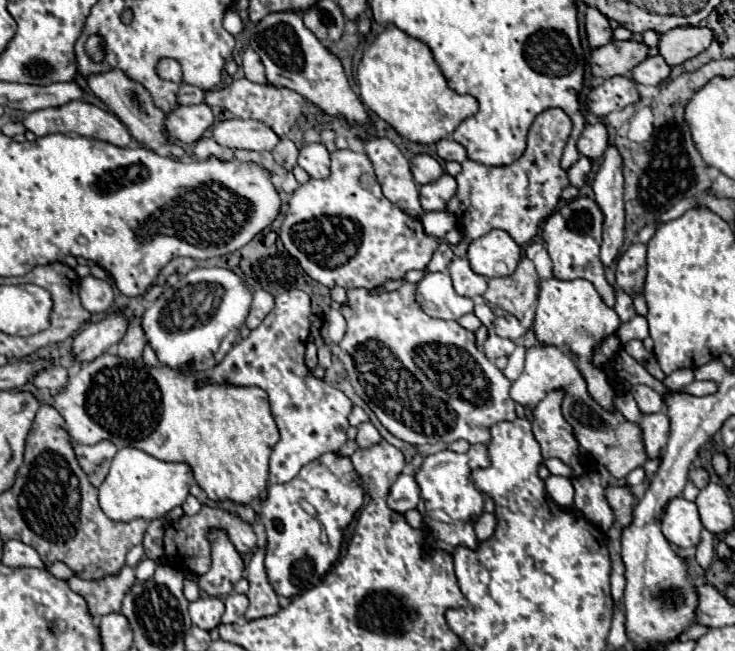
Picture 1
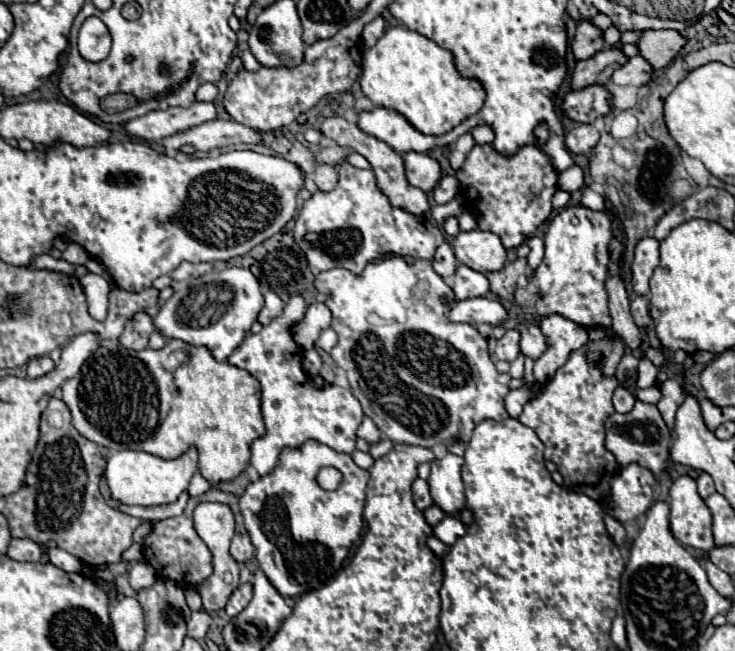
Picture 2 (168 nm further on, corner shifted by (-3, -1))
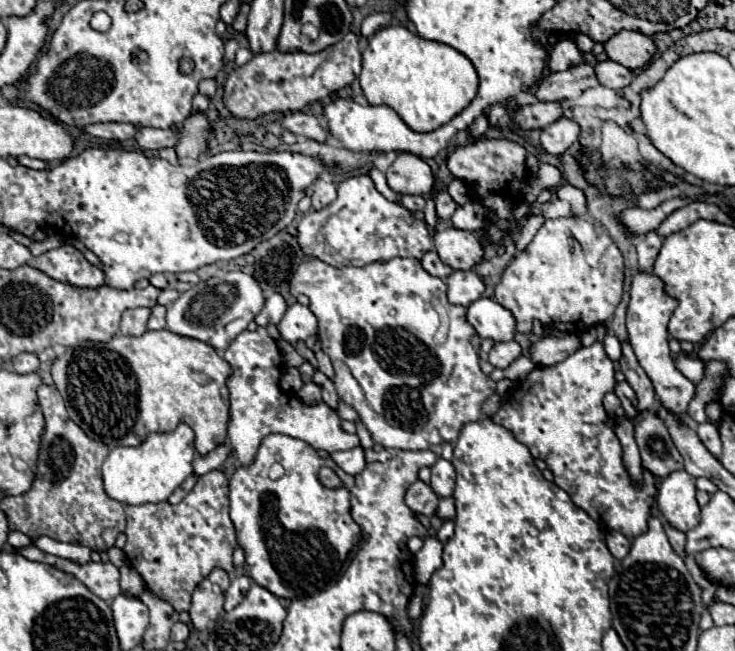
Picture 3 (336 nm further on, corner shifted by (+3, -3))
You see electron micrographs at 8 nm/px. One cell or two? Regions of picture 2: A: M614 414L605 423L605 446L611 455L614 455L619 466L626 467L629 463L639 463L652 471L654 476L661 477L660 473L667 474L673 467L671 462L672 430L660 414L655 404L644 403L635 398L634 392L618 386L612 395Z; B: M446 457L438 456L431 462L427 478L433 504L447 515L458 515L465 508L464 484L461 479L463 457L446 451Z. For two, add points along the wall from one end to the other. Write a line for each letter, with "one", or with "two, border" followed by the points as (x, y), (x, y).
A: two, border (636, 399), (628, 412), (614, 412)
B: one

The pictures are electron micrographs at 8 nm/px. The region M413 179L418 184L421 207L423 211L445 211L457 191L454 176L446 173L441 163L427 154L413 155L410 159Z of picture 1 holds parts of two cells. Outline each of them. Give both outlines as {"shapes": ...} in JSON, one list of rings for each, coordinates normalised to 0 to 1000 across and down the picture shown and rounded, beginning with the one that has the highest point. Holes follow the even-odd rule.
{"shapes":[[[[581,237],[562,238],[558,244],[558,257],[561,272],[569,284],[592,280],[607,266],[600,250]]],[[[605,266],[592,280],[569,284],[569,292],[576,324],[580,327],[605,324],[608,310],[612,310],[622,293],[622,278],[618,270]]]]}

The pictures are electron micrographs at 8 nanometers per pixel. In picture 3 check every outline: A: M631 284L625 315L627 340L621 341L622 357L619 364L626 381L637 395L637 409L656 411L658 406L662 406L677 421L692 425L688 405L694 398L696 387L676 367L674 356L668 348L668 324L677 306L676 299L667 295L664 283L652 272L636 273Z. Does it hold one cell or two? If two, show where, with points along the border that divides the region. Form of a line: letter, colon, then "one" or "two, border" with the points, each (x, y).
A: two, border (627, 340), (631, 344), (639, 366), (653, 386), (658, 405)

